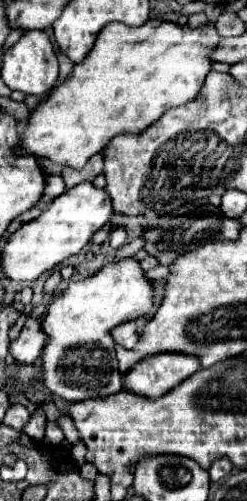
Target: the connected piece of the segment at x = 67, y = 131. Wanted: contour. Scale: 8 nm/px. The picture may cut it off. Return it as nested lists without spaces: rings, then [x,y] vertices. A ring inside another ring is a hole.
[[[151,16],[151,20],[141,26],[125,26],[119,22],[107,24],[99,32],[93,50],[81,64],[75,64],[63,86],[57,86],[49,100],[41,102],[31,112],[29,126],[21,138],[21,152],[51,158],[61,166],[83,168],[93,154],[101,152],[111,142],[113,136],[125,132],[139,134],[155,120],[159,120],[165,110],[195,100],[195,94],[199,94],[205,76],[211,72],[211,52],[217,48],[217,40],[219,34],[215,30],[213,18],[199,28],[187,30],[157,16]]]

